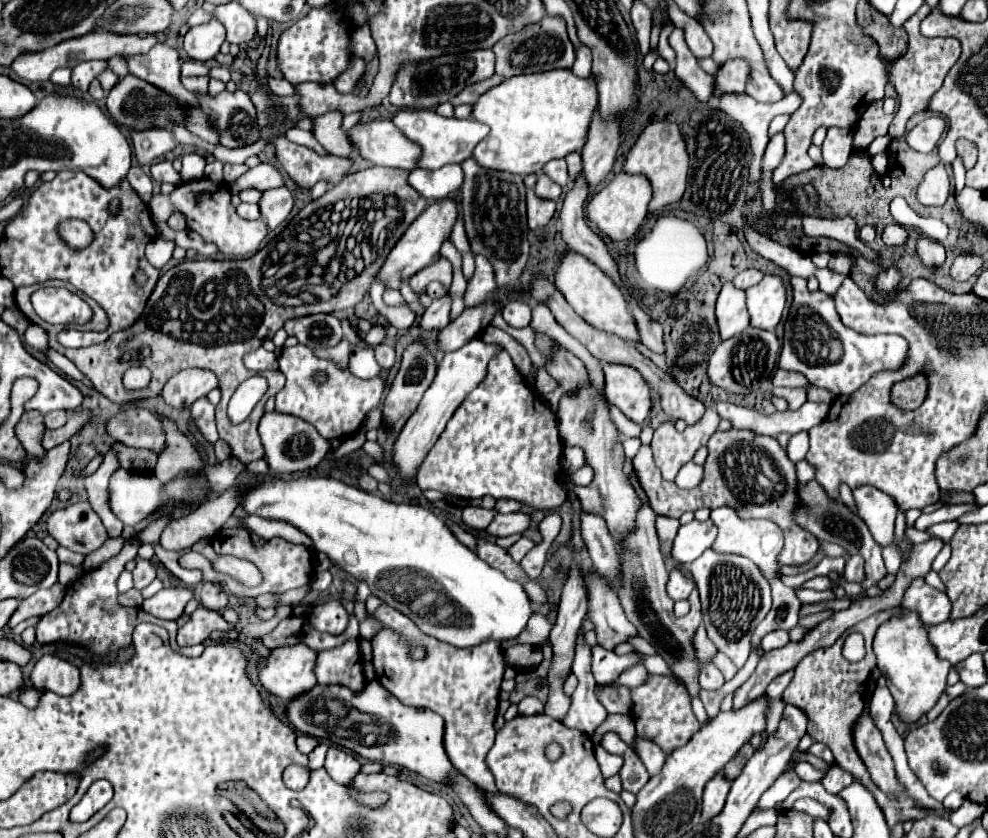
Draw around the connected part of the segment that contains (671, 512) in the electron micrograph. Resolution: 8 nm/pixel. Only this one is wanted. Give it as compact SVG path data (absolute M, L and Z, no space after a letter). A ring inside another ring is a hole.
M716 431L708 441L708 459L704 463L704 479L696 489L680 489L676 483L664 481L658 467L652 461L650 445L642 445L634 457L636 477L648 497L648 503L656 515L680 519L684 511L698 511L702 507L716 509L728 505L736 509L740 517L768 517L784 531L786 545L780 553L780 563L802 565L817 553L819 541L812 533L792 523L792 507L796 507L796 467L782 451L778 441L768 435L756 435L752 431Z

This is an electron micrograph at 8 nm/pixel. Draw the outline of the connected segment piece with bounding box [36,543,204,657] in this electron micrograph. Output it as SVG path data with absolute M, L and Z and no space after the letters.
M136 543L126 545L120 555L112 557L110 561L102 563L100 569L88 571L84 573L72 587L68 587L66 597L62 601L60 607L56 607L54 611L46 613L40 623L36 625L36 641L46 645L46 643L66 643L66 645L76 645L76 647L86 647L90 655L96 657L106 657L110 653L118 653L122 649L128 649L130 645L126 643L126 637L132 637L132 631L138 623L148 621L148 623L156 623L160 627L164 627L170 635L170 643L172 649L178 653L190 653L192 657L202 655L204 645L194 645L194 647L178 647L174 637L176 637L176 621L166 621L166 619L156 619L152 615L148 615L144 609L140 607L122 607L118 603L118 589L116 589L116 579L118 575L124 571L126 561L134 559L138 551Z

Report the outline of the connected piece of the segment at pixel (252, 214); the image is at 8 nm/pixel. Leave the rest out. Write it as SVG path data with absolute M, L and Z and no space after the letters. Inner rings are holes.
M240 203L240 207L236 207L236 213L244 219L258 219L260 217L258 205L252 205L252 203Z

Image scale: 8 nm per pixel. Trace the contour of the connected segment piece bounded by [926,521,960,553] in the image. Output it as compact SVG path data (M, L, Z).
M946 521L946 523L938 523L938 525L928 527L928 529L926 529L926 533L930 533L930 535L938 537L940 541L944 541L942 551L950 553L950 539L952 539L952 537L954 537L954 533L958 531L958 527L960 527L960 523L958 523L958 521Z

